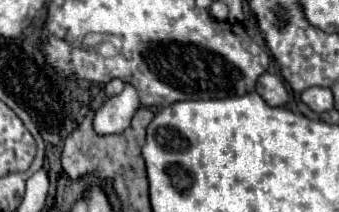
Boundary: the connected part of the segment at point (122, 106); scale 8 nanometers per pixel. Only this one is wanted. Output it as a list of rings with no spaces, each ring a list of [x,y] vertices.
[[[125,84],[123,92],[109,98],[95,114],[93,128],[97,134],[117,134],[123,132],[139,108],[139,96],[131,84]]]

